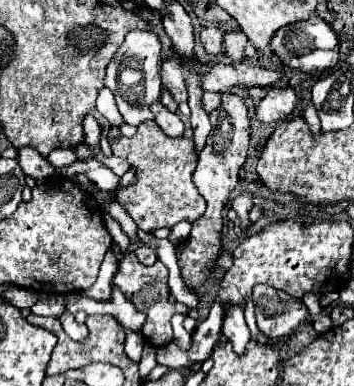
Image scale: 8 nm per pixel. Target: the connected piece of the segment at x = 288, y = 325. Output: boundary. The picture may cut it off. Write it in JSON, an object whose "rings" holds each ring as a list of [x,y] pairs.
{"rings":[[[256,285],[251,298],[255,302],[257,326],[269,340],[289,336],[299,324],[307,320],[309,312],[299,298],[293,298],[271,286]]]}

